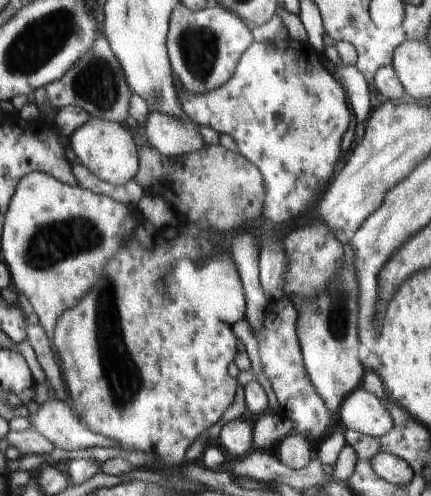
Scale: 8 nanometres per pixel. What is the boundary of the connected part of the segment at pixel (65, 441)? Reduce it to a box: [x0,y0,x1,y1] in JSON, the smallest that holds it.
[30,399,118,451]

